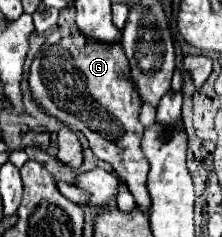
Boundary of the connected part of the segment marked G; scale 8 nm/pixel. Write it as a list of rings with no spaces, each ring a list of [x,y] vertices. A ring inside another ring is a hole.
[[[79,34],[45,46],[31,64],[29,86],[35,100],[47,114],[59,118],[69,128],[79,130],[87,138],[91,152],[99,160],[105,160],[115,168],[119,178],[123,178],[123,182],[135,196],[137,206],[147,214],[151,202],[145,188],[149,164],[141,152],[143,124],[139,122],[139,110],[143,100],[131,80],[129,60],[121,44],[103,44]]]

